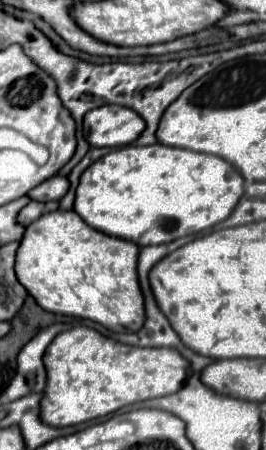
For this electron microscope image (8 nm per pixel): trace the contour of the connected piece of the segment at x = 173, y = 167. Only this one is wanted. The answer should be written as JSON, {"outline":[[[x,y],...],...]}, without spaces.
{"outline":[[[161,143],[147,147],[126,145],[112,149],[111,153],[103,155],[91,167],[85,169],[77,187],[73,209],[93,229],[145,247],[145,245],[169,243],[225,221],[239,203],[241,195],[243,195],[243,177],[231,163],[227,163],[221,157],[179,147],[167,147]]]}

